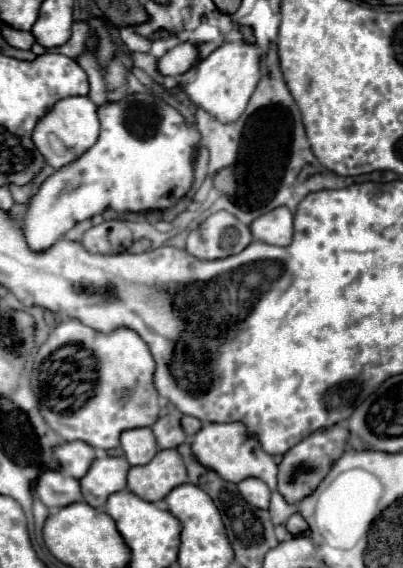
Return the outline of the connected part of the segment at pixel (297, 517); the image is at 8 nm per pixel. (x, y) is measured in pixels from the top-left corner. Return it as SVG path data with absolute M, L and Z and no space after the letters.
M293 514L293 516L287 520L285 526L287 526L287 532L293 534L293 536L299 536L299 534L303 534L303 532L307 530L307 522L303 520L301 514Z

